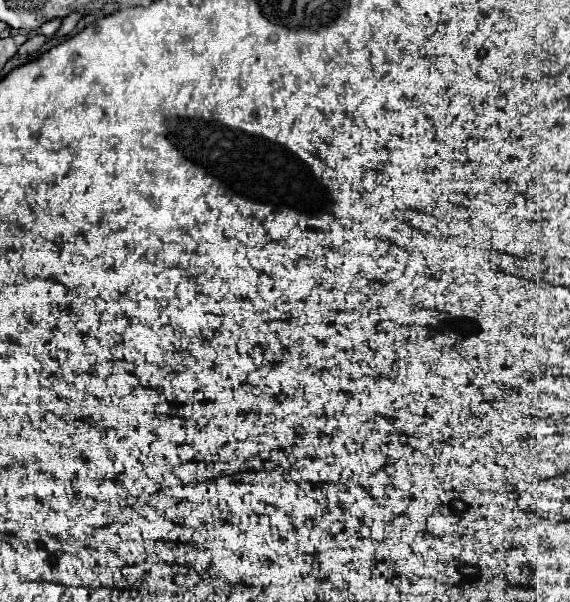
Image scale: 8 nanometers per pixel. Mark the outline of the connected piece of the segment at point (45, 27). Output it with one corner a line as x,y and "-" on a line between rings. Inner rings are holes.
53,19
51,21
48,21
48,22
44,23
38,29
34,30
32,32
32,36
36,35
38,33
42,33
46,37
50,37
50,36
54,35
58,31
58,29
61,26
61,23
62,23
61,19
-
41,28
42,28
42,32
41,32

